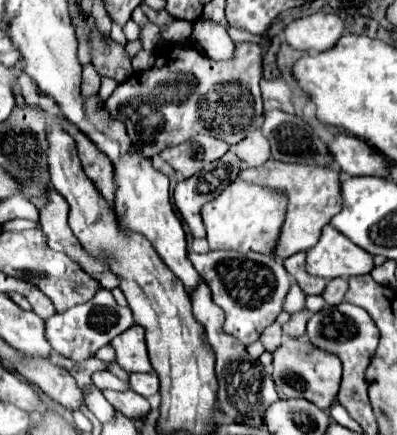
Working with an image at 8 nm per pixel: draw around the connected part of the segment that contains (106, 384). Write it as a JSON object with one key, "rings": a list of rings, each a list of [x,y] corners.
{"rings":[[[94,372],[94,374],[92,374],[92,382],[94,382],[100,390],[118,390],[118,392],[128,390],[128,382],[122,382],[122,380],[116,378],[112,372]]]}

